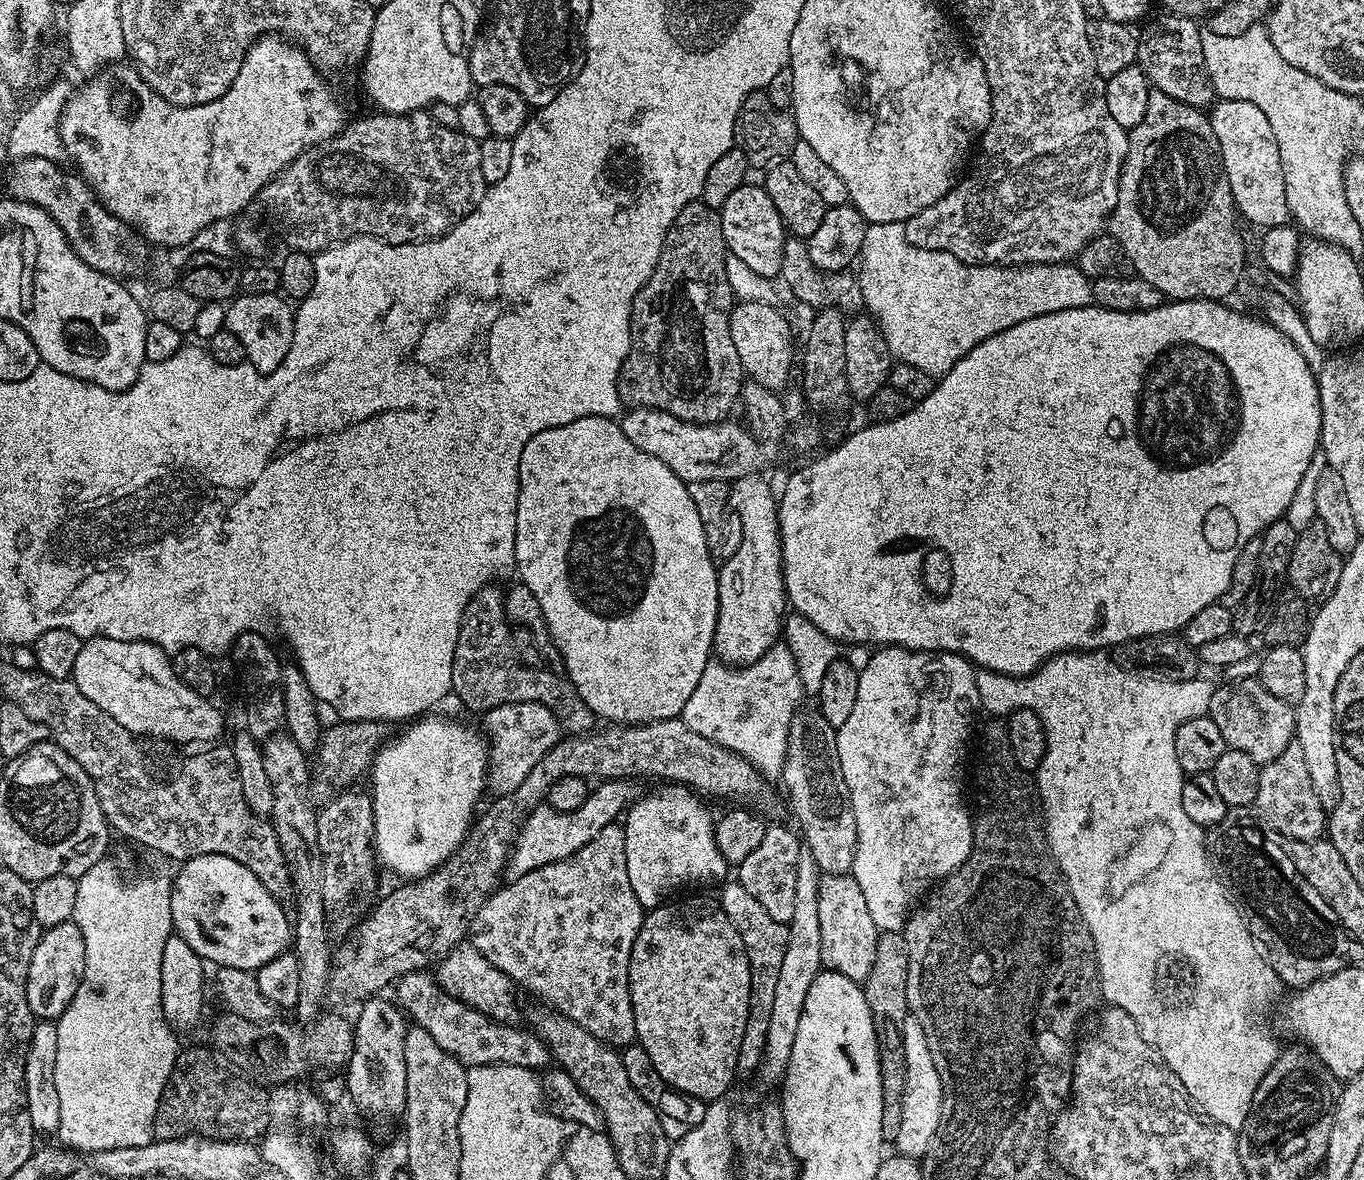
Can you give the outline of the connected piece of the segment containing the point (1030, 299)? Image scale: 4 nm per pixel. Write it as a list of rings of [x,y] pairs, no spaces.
[[[886,222],[885,224],[868,224],[864,230],[864,241],[862,250],[858,257],[858,279],[862,286],[862,298],[867,315],[875,320],[880,327],[880,333],[886,338],[886,346],[892,351],[893,357],[899,363],[918,366],[918,370],[926,370],[934,378],[946,375],[956,363],[974,346],[986,342],[986,338],[994,338],[994,334],[1002,334],[1002,330],[1010,330],[1010,326],[1018,326],[1018,322],[1026,322],[1030,318],[1042,318],[1042,314],[1054,314],[1058,310],[1070,310],[1071,308],[1086,308],[1093,303],[1092,280],[1082,274],[1082,270],[1076,267],[1075,263],[1065,262],[1063,264],[1021,264],[1019,266],[1001,266],[999,264],[967,264],[964,260],[958,259],[949,252],[939,252],[938,250],[926,250],[914,246],[906,238],[903,224]]]

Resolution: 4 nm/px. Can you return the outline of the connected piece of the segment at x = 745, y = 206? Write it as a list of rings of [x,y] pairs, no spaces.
[[[745,182],[742,186],[738,186],[738,190],[734,190],[734,194],[730,194],[730,198],[726,198],[726,202],[718,210],[722,222],[724,246],[731,255],[742,258],[742,262],[746,262],[746,266],[750,266],[754,274],[765,278],[776,278],[779,277],[782,266],[786,229],[778,210],[774,208],[774,202],[770,200],[770,194],[766,194],[766,190],[759,183],[752,183]]]

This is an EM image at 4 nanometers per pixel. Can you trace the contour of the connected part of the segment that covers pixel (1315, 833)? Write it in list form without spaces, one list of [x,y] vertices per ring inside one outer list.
[[[1293,743],[1274,758],[1274,762],[1263,765],[1258,778],[1258,794],[1254,811],[1264,825],[1278,834],[1291,840],[1318,840],[1326,832],[1326,809],[1318,802],[1318,794],[1314,794],[1314,786],[1310,786],[1310,774],[1306,770],[1306,757],[1302,754],[1302,746]]]

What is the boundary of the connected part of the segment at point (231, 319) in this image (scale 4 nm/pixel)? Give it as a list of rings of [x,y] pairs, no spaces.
[[[276,292],[240,294],[227,305],[224,327],[238,342],[242,342],[247,363],[260,372],[273,372],[286,358],[294,336],[294,308],[283,295]]]

